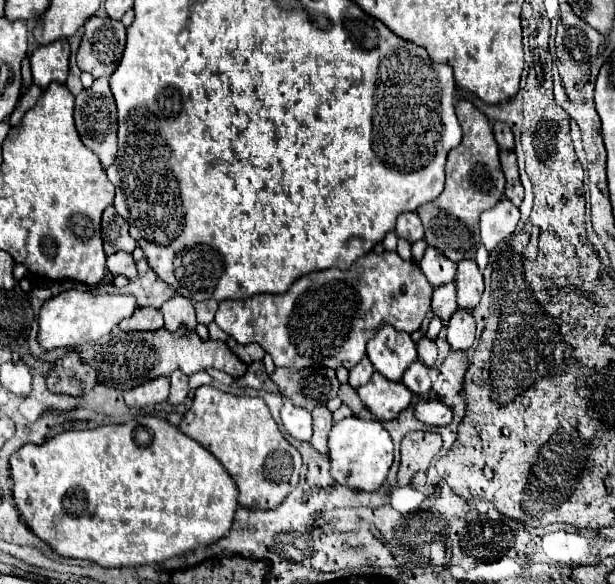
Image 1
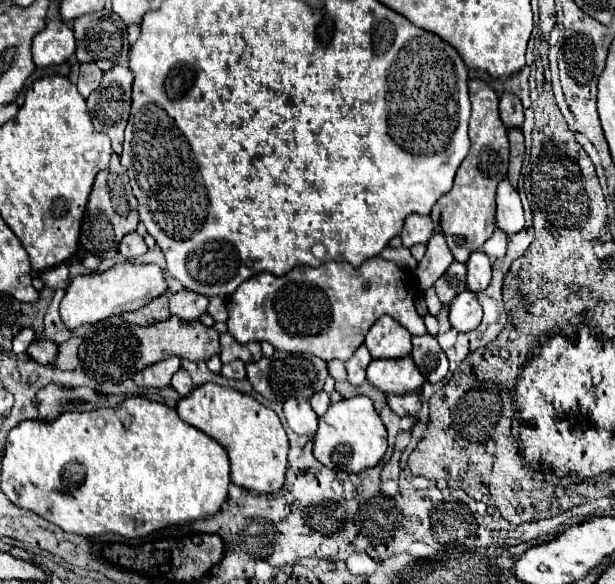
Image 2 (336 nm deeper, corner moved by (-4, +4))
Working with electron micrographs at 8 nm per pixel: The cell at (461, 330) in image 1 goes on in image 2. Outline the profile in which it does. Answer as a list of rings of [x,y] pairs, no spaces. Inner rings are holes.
[[[464,290],[450,304],[450,324],[458,332],[472,332],[482,320],[482,306],[476,300],[476,294]]]

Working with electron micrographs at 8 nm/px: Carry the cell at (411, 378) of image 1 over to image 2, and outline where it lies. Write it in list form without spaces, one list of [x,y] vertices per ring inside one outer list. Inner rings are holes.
[[[430,334],[412,338],[412,354],[410,356],[414,358],[414,364],[418,366],[422,376],[432,384],[440,382],[448,372],[448,358],[442,352],[442,348],[438,346],[436,338],[432,338]]]

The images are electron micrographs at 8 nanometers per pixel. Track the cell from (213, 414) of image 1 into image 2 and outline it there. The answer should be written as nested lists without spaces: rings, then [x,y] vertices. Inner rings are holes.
[[[206,382],[182,398],[176,406],[176,412],[184,422],[202,430],[224,446],[230,456],[232,482],[236,486],[254,490],[258,494],[274,494],[282,488],[288,462],[288,436],[274,410],[262,406],[250,394]]]

